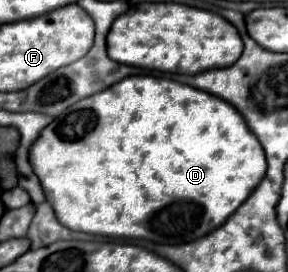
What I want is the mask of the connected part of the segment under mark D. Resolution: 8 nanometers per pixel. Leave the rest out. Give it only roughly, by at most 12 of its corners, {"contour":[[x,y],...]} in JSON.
{"contour":[[127,76],[31,146],[71,230],[181,244],[259,186],[235,106]]}

